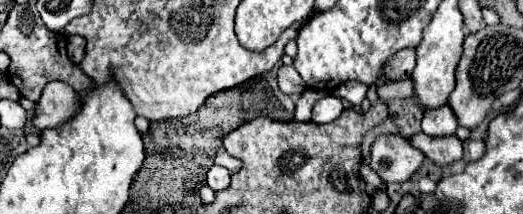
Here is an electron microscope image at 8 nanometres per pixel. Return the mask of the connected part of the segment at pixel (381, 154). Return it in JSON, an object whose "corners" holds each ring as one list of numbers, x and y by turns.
{"corners":[[381,136,371,148,373,160,371,168,381,176,383,182,405,182,409,180,425,156,415,150,409,140,403,140,399,136]]}

